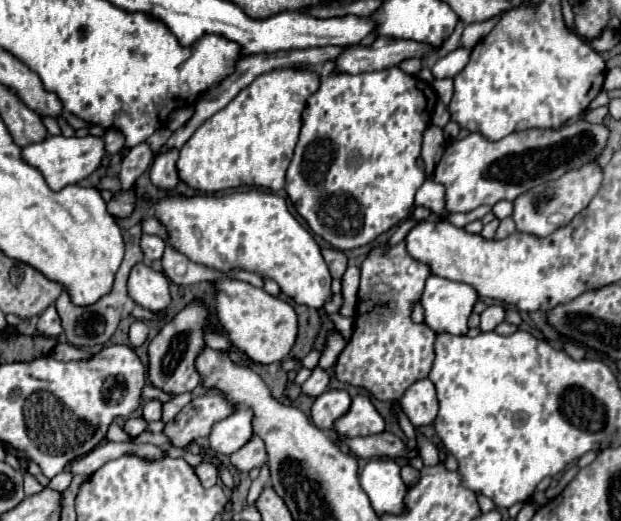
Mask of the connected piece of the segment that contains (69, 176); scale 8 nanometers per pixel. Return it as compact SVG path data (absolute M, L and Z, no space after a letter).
M49 136L43 142L27 144L25 148L21 148L21 158L43 174L45 182L49 184L49 188L53 192L57 192L57 190L61 190L69 184L77 184L79 180L93 174L99 168L101 160L103 160L103 154L105 154L103 138L95 138L95 136L87 136L87 138Z

